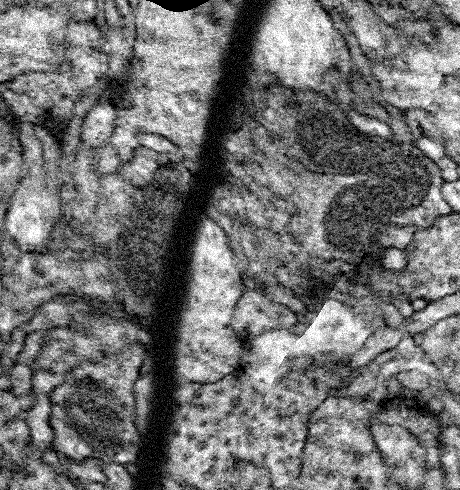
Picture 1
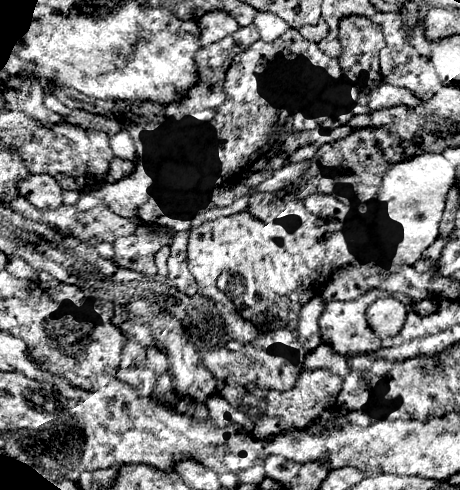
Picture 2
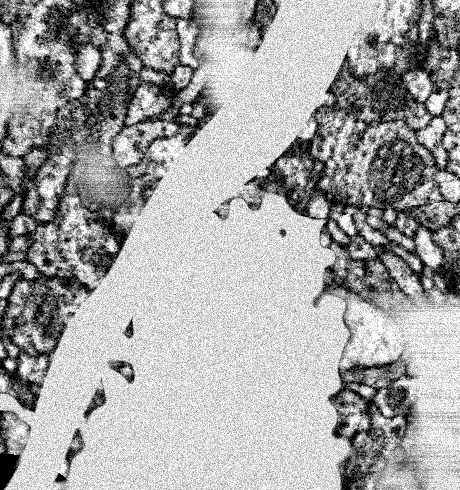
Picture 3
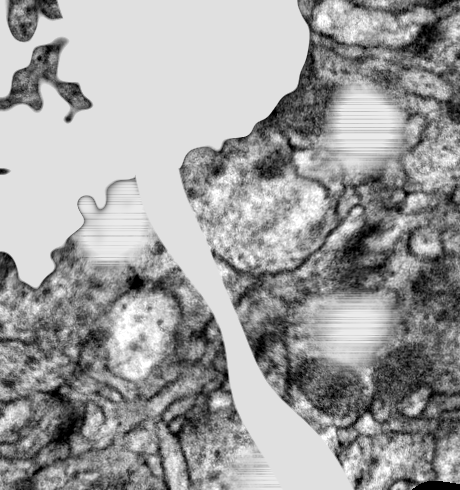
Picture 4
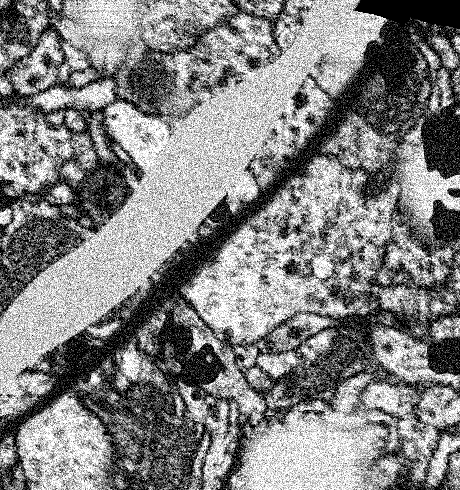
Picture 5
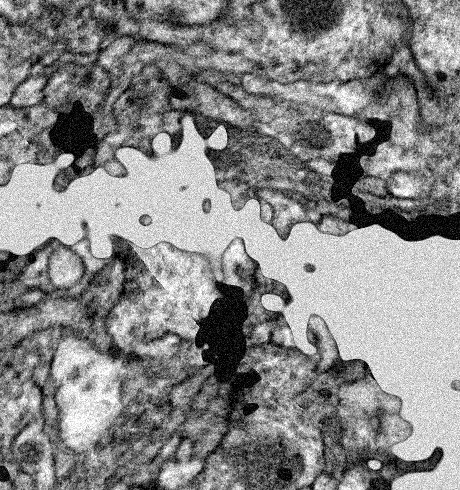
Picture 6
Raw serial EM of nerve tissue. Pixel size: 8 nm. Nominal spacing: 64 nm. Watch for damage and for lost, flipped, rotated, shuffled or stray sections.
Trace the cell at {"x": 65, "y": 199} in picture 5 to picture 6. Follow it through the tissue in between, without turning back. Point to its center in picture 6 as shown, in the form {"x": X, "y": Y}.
{"x": 208, "y": 440}

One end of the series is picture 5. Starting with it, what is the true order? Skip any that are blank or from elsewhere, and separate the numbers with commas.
5, 1, 4, 3, 6, 2

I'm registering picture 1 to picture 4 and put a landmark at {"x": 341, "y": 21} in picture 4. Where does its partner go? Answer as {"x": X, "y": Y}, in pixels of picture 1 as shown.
{"x": 34, "y": 209}

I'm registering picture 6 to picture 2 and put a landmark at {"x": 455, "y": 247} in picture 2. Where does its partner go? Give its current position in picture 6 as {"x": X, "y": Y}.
{"x": 28, "y": 366}

